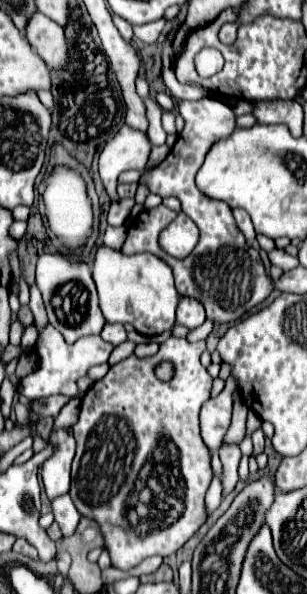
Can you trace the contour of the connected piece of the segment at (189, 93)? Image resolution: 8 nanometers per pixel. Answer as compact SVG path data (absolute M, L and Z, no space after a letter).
M164 41L162 45L162 81L166 83L170 95L174 99L202 99L204 97L204 91L196 89L196 87L190 87L190 85L182 85L176 81L176 77L172 75L172 59L174 59L174 51L172 51L172 45L168 41Z

